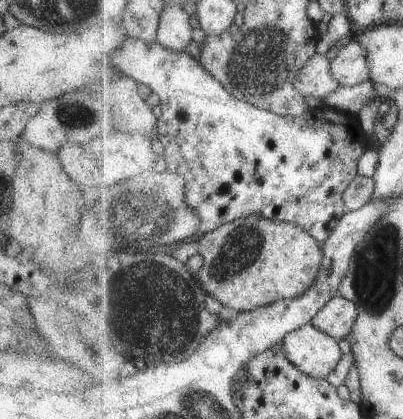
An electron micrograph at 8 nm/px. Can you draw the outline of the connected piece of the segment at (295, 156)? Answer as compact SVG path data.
M127 36L125 42L119 50L115 50L111 56L111 68L115 68L120 74L130 76L137 82L142 82L152 89L160 98L161 115L158 118L158 139L164 147L163 155L165 156L166 170L175 174L180 174L187 181L186 194L187 204L191 206L191 210L195 210L195 214L199 214L201 218L201 226L197 230L197 234L193 234L193 239L200 239L206 232L211 232L223 224L233 222L237 218L245 215L260 214L265 218L277 220L279 222L295 223L302 226L313 238L320 243L324 243L334 232L334 228L338 225L339 220L347 212L343 195L347 194L348 186L359 177L359 161L361 156L367 152L370 147L369 138L362 130L357 113L345 113L341 110L335 110L329 106L319 106L314 109L308 109L303 116L284 117L263 110L258 106L249 104L242 99L237 98L234 94L223 86L219 79L210 73L196 57L193 57L187 51L169 50L159 42L145 42L143 39Z

